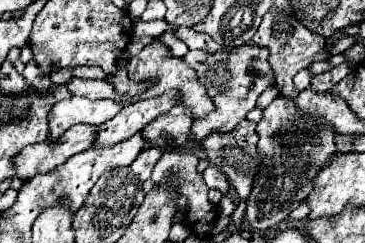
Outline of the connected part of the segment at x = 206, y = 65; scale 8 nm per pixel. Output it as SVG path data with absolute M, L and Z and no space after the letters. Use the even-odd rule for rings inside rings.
M246 43L234 49L220 49L216 53L206 53L206 51L188 51L182 59L186 65L190 65L196 71L198 81L206 87L206 93L210 93L210 99L215 103L215 109L206 117L198 119L192 123L190 139L200 141L212 131L230 131L246 117L250 109L254 109L258 95L274 85L274 71L268 63L270 51L266 47L260 47L256 43Z

